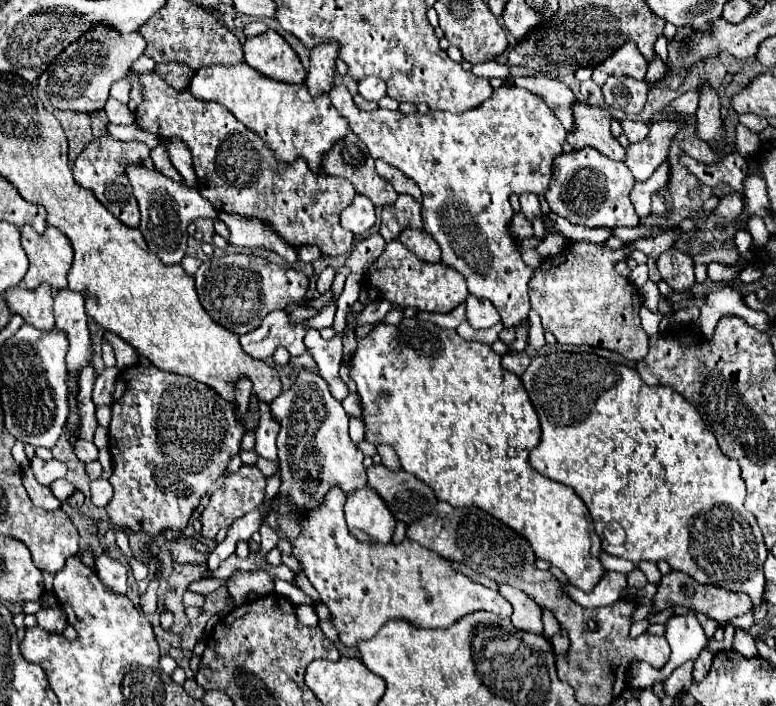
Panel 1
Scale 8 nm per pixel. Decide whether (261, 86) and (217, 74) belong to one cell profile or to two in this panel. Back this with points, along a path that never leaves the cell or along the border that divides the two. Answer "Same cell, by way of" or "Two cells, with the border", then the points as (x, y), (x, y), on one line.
Same cell, by way of (239, 77)

